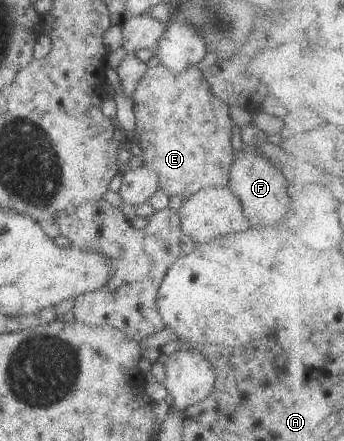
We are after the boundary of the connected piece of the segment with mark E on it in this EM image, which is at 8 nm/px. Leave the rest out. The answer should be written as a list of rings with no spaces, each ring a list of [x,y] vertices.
[[[163,66],[148,68],[134,91],[133,100],[136,130],[141,135],[138,144],[143,153],[141,158],[144,166],[159,176],[160,190],[169,197],[178,195],[188,199],[196,191],[228,183],[230,165],[234,161],[231,145],[234,123],[229,115],[231,104],[225,104],[212,93],[203,73],[196,66],[178,74],[171,73]]]

